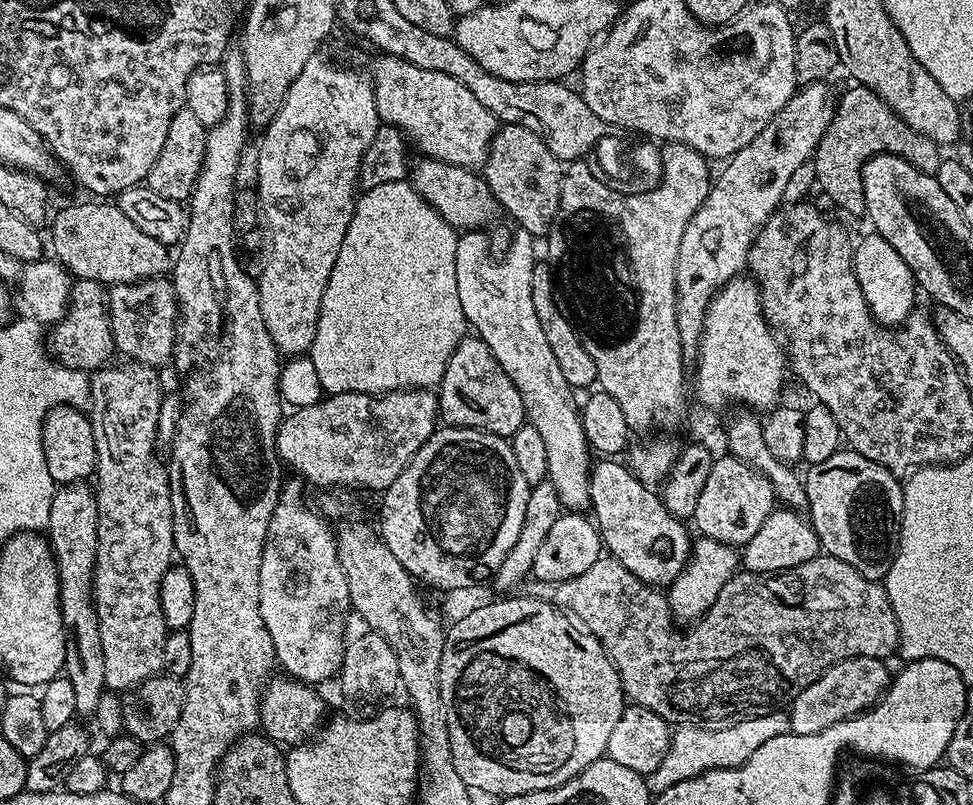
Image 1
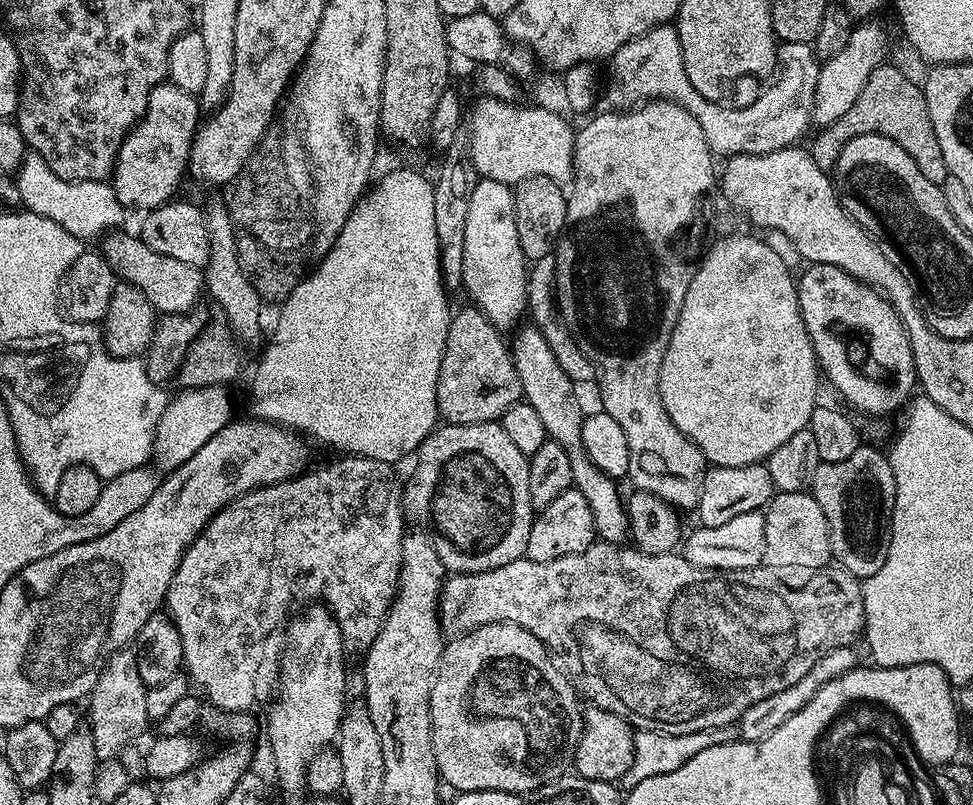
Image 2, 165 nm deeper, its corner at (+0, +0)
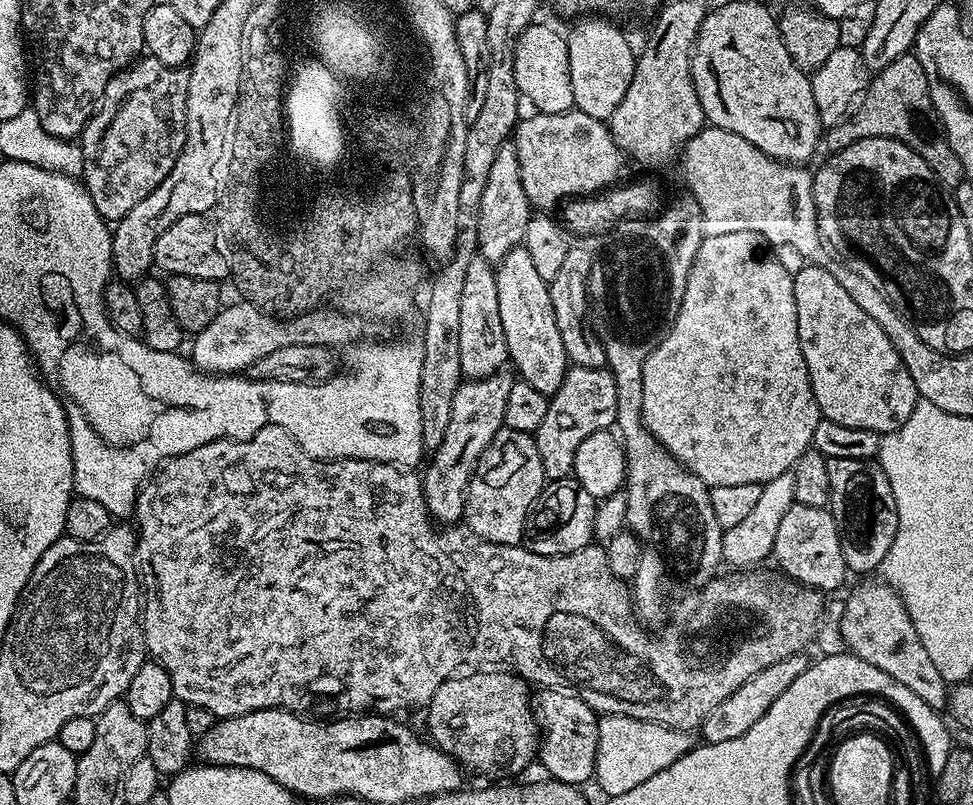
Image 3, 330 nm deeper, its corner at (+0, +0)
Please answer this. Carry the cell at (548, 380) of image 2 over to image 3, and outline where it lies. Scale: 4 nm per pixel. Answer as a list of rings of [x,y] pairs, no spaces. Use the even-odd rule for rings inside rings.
[[[523,246],[512,248],[510,254],[495,265],[495,270],[498,311],[502,318],[502,334],[506,334],[506,350],[511,367],[518,373],[519,379],[530,382],[534,390],[550,398],[558,386],[562,386],[570,361],[566,346],[562,346],[562,334],[558,334],[558,321],[554,319],[548,281],[538,274],[534,261],[530,259],[530,250]]]

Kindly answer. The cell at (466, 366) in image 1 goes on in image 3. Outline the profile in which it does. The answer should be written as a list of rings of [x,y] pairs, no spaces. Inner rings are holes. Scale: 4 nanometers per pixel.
[[[479,254],[466,266],[466,282],[462,282],[462,298],[458,313],[458,359],[464,380],[481,380],[501,371],[509,363],[506,334],[502,334],[502,318],[498,311],[498,282],[490,261]]]

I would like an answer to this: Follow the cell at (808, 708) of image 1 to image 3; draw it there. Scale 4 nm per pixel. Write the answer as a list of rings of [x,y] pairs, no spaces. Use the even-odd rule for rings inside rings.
[[[804,654],[787,656],[782,658],[782,662],[766,666],[766,670],[758,670],[758,674],[742,682],[742,686],[738,686],[738,690],[734,690],[730,698],[718,702],[718,706],[714,706],[714,710],[710,710],[710,714],[706,714],[706,718],[700,723],[698,732],[699,735],[704,735],[703,743],[717,744],[731,742],[733,738],[742,738],[742,734],[746,734],[746,730],[750,730],[750,726],[754,726],[754,722],[758,722],[758,718],[762,718],[766,710],[770,710],[770,706],[774,706],[774,701],[790,687],[790,682],[794,682],[798,674],[808,669],[810,660],[806,657]]]

